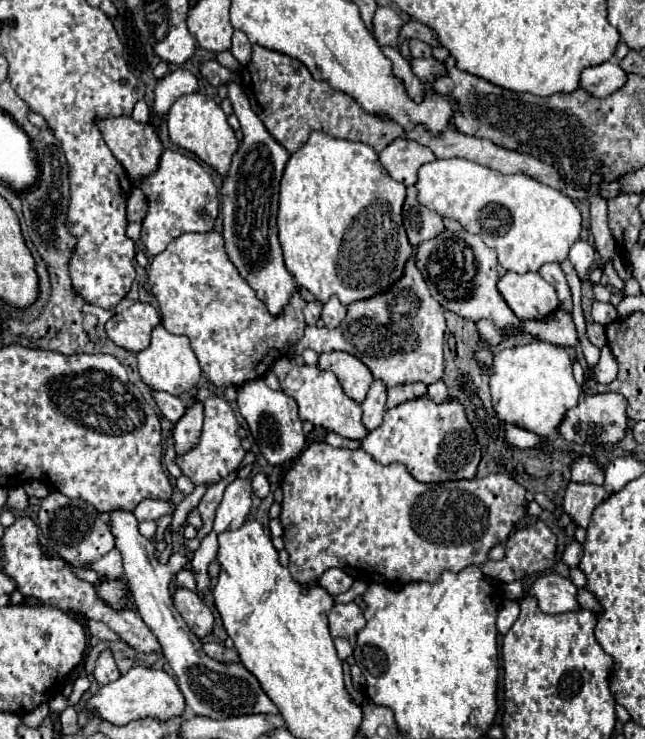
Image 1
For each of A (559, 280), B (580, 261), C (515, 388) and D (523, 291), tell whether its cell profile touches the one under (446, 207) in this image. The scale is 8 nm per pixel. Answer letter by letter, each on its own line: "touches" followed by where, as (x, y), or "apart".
A: touches (548, 262)
B: touches (571, 246)
C: apart
D: touches (522, 273)

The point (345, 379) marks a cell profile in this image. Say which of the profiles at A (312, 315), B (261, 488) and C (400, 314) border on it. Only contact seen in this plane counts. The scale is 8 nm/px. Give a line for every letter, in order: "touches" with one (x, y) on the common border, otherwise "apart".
A: apart
B: apart
C: touches (353, 356)

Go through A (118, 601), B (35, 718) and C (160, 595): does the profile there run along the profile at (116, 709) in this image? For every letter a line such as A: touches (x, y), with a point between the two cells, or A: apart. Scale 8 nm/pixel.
A: apart
B: apart
C: touches (181, 693)

